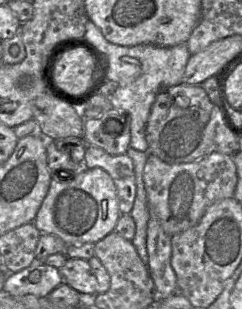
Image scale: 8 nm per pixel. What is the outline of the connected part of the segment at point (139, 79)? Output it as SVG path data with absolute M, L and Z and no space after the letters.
M90 20L86 23L83 38L103 55L105 82L110 80L118 84L117 90L108 98L113 108L125 111L130 116L130 147L148 152L145 131L151 107L162 89L182 83L186 64L191 56L186 44L172 47L151 44L120 46L107 41L100 29Z

